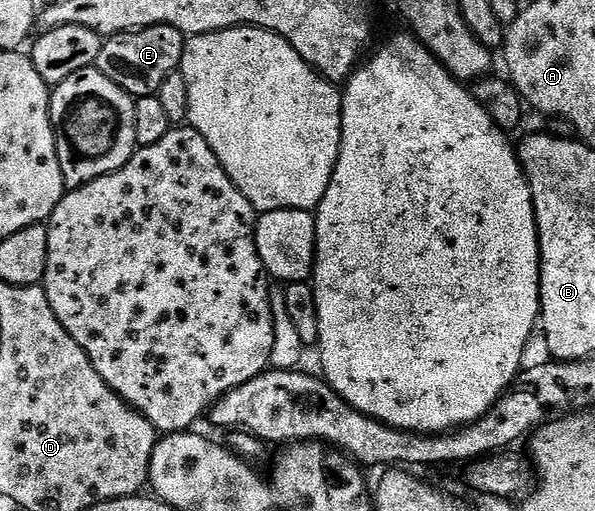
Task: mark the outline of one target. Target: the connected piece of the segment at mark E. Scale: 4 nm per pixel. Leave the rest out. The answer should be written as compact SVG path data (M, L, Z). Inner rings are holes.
M143 27L108 36L101 44L96 68L115 85L134 97L152 95L167 81L167 77L181 66L186 36L174 27Z

